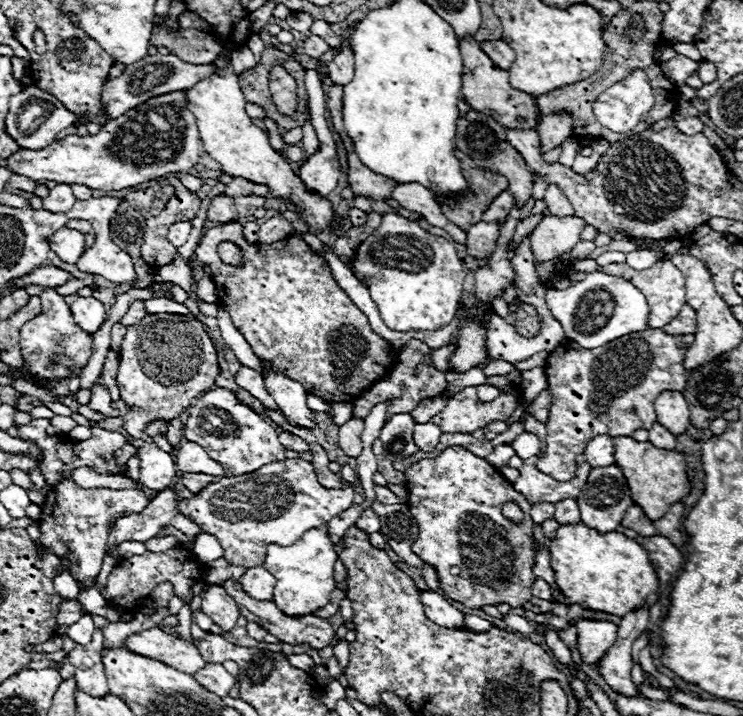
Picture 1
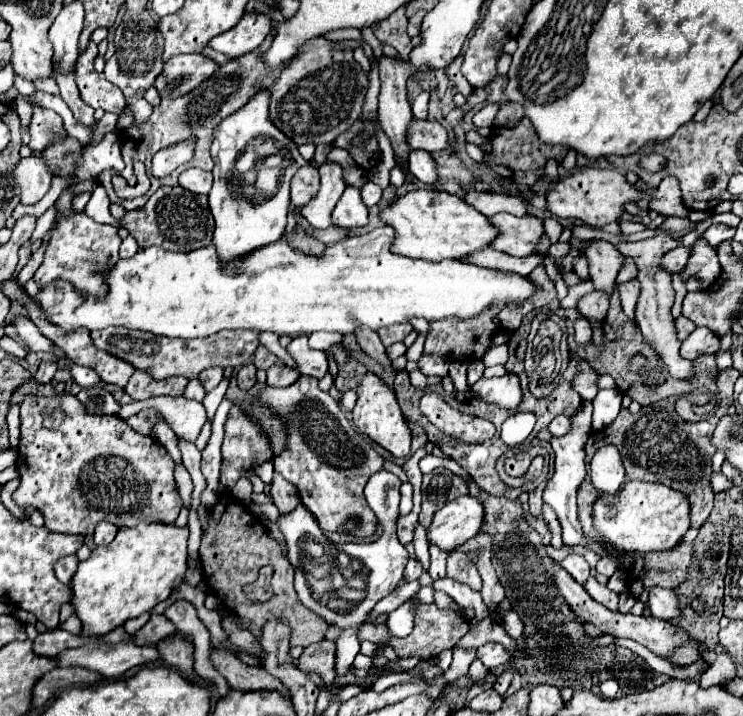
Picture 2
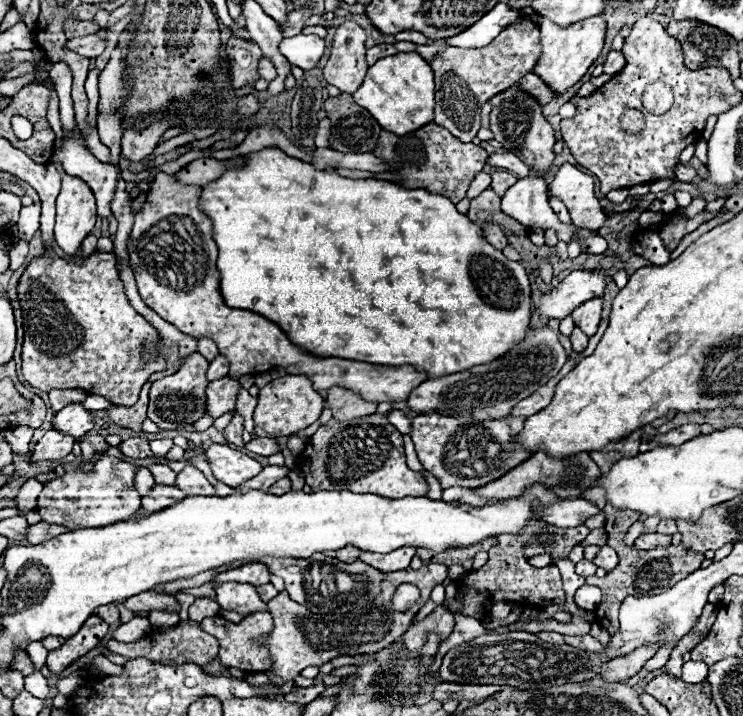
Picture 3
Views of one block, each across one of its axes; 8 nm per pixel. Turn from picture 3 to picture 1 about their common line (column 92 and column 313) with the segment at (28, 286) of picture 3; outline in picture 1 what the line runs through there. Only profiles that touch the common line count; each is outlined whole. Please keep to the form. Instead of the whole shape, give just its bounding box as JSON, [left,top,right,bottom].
[194,222,394,402]

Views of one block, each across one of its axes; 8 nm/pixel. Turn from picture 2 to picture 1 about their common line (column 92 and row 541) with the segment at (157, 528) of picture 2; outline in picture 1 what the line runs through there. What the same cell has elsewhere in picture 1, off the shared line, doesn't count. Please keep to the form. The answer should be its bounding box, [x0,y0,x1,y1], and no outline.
[550,524,658,616]

